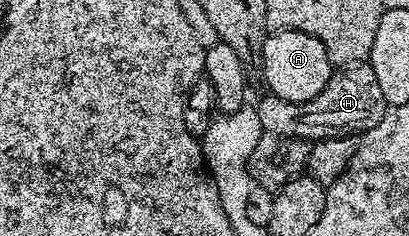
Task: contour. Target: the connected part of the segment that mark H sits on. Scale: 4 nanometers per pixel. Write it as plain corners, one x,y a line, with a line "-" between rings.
356,63
336,68
321,95
305,103
289,103
280,97
264,95
254,108
263,132
314,143
327,137
362,135
381,123
389,106
385,95
381,95
381,86
377,83
377,75
373,75
371,64

